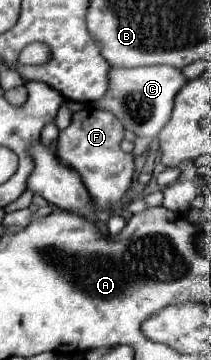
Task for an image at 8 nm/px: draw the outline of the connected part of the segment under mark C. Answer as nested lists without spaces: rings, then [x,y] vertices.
[[[143,66],[143,68],[123,68],[123,70],[111,68],[109,92],[99,102],[93,102],[93,106],[111,110],[127,130],[155,138],[171,118],[175,94],[185,86],[185,82],[187,82],[185,74],[171,66]]]

